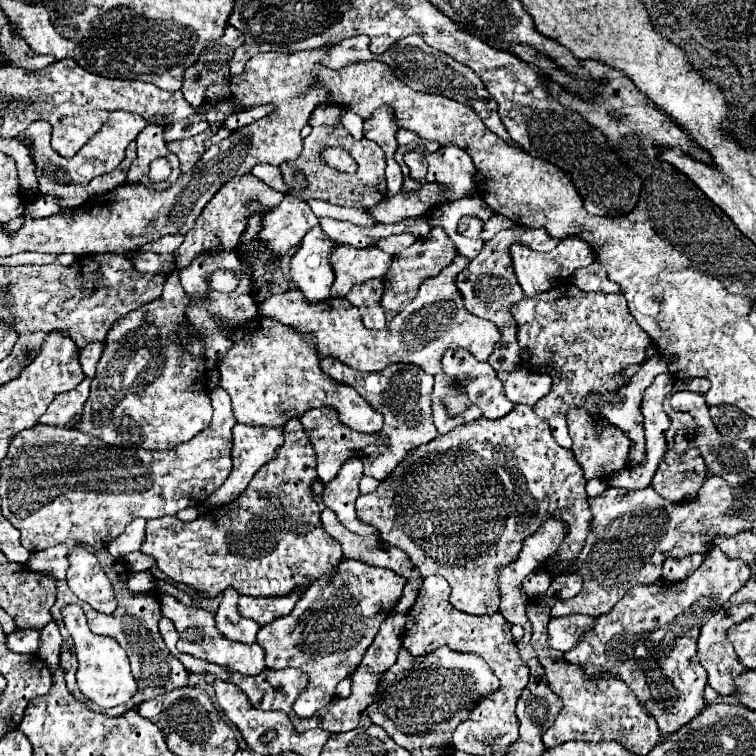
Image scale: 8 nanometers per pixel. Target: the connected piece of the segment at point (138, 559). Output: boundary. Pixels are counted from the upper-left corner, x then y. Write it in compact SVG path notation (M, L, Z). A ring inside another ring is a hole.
M132 552L126 556L126 566L130 572L142 572L142 570L150 570L154 566L154 558L142 554L142 552Z

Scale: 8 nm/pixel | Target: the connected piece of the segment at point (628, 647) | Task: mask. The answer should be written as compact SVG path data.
M716 546L688 578L678 582L660 578L654 584L640 584L628 590L612 612L596 618L594 630L586 632L580 644L564 654L564 659L584 666L586 674L594 678L624 672L628 688L656 718L662 740L670 738L706 706L706 674L696 652L700 628L714 610L720 610L720 606L748 582L750 574L752 570L746 562L726 558Z

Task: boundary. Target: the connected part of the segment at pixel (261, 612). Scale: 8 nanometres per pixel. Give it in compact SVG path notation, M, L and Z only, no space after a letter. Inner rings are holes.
M294 592L290 596L280 596L280 598L240 596L238 610L240 610L240 616L252 618L260 626L264 626L264 624L268 624L268 622L272 622L272 620L276 620L280 616L288 616L300 596L302 594L298 594L298 592Z

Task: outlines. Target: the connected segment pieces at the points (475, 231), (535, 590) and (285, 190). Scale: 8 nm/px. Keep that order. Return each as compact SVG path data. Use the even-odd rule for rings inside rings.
M464 216L458 223L458 232L466 238L478 238L482 232L482 226L484 226L482 220L472 218L472 216Z
M534 570L532 574L528 574L528 578L524 580L524 592L528 596L538 596L544 594L544 590L548 590L550 586L550 574L544 570Z
M258 164L258 166L252 170L252 176L256 176L258 180L262 180L262 182L268 184L270 188L274 188L276 192L282 192L282 194L290 194L290 192L292 192L292 186L288 186L288 184L282 180L282 172L280 172L280 168L276 168L276 166Z

